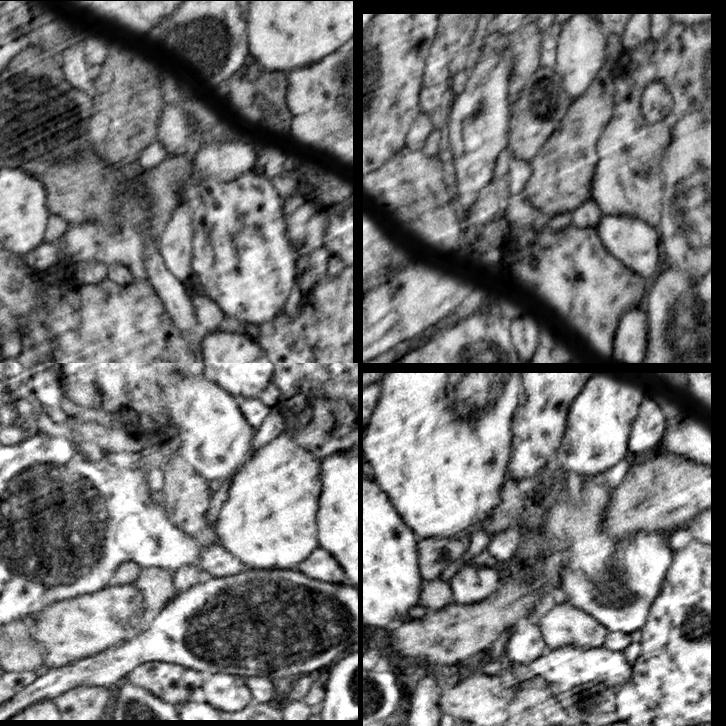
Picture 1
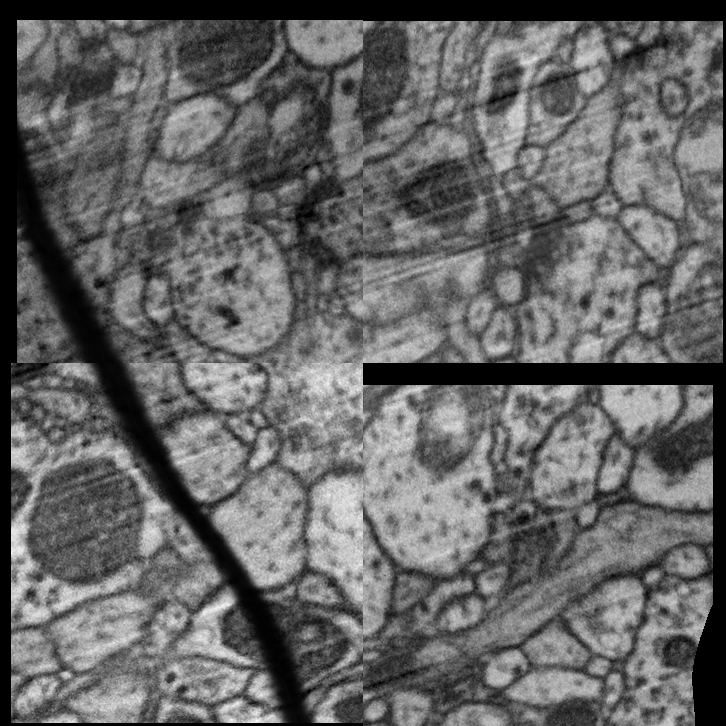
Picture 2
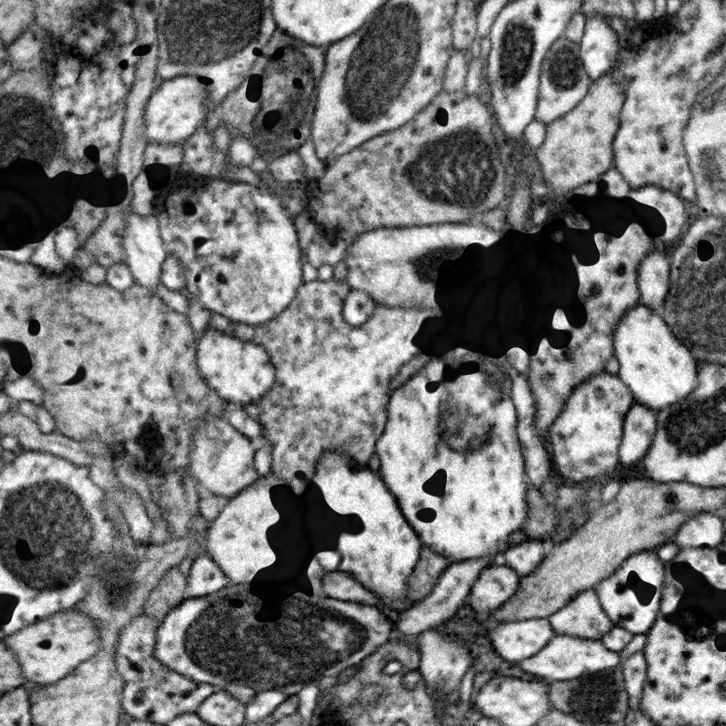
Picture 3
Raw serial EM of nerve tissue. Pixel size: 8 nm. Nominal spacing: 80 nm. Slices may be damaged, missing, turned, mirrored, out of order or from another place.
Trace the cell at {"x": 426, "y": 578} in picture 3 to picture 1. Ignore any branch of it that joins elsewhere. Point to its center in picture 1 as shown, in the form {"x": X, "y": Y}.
{"x": 435, "y": 554}

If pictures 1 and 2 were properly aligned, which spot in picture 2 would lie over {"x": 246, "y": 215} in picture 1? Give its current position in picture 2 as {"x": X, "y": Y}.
{"x": 238, "y": 260}

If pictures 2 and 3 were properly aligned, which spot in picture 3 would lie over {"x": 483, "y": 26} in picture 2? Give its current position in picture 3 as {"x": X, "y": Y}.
{"x": 494, "y": 2}

